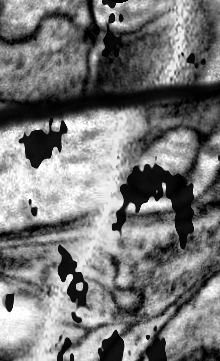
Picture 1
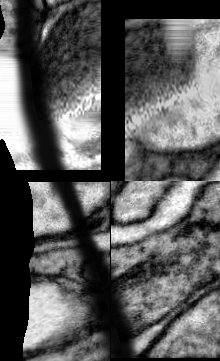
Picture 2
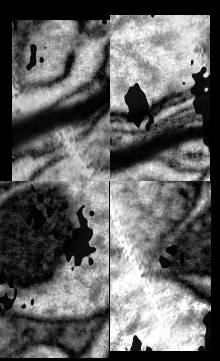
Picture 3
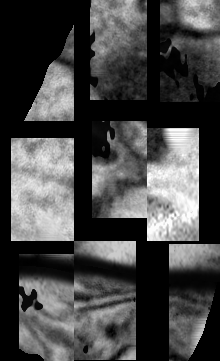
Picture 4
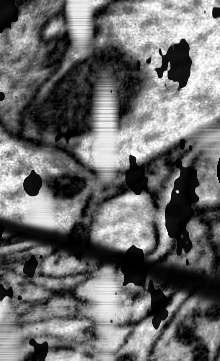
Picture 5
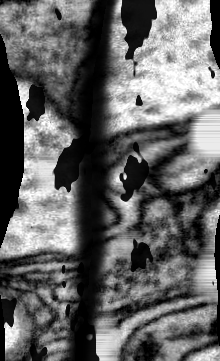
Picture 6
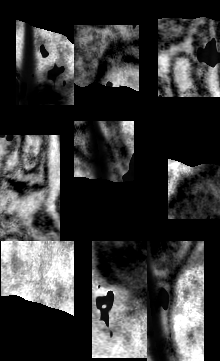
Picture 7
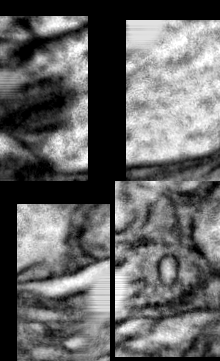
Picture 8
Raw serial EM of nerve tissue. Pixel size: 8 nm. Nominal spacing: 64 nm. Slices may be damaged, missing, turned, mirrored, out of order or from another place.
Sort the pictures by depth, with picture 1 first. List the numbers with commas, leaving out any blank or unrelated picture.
1, 2, 3, 4, 5, 6, 7, 8

